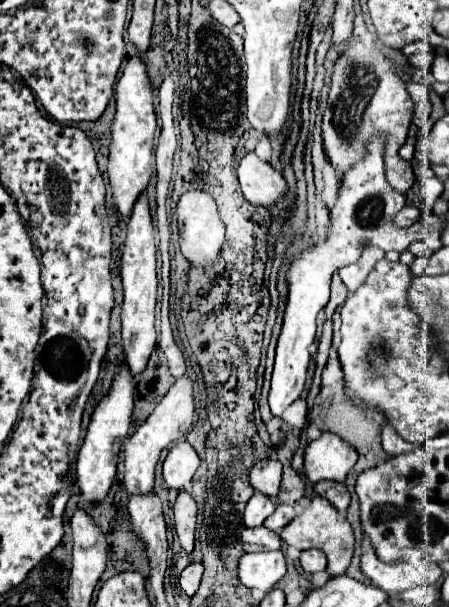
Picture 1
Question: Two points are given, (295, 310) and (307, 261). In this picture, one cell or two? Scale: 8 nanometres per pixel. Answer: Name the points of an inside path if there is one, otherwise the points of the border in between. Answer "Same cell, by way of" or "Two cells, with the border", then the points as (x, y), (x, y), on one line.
Same cell, by way of (309, 286)

